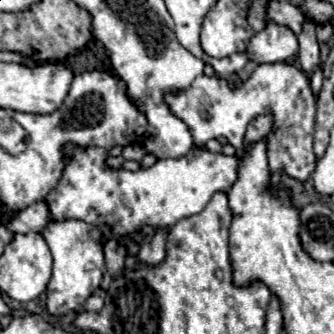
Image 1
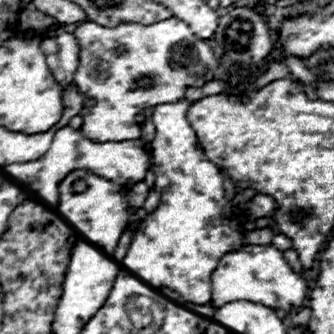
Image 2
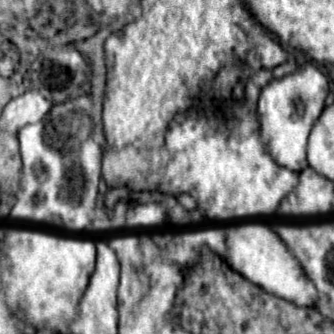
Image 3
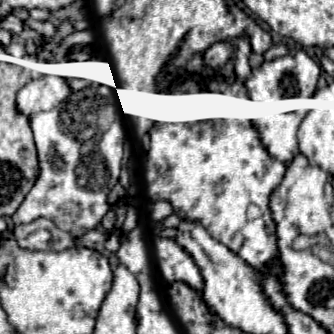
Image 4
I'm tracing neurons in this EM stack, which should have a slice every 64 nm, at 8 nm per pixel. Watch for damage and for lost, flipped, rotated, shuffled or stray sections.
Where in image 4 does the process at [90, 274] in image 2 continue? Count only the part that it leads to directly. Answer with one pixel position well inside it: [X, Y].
[231, 289]

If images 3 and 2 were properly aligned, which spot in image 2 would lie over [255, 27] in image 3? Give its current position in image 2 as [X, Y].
[327, 224]

